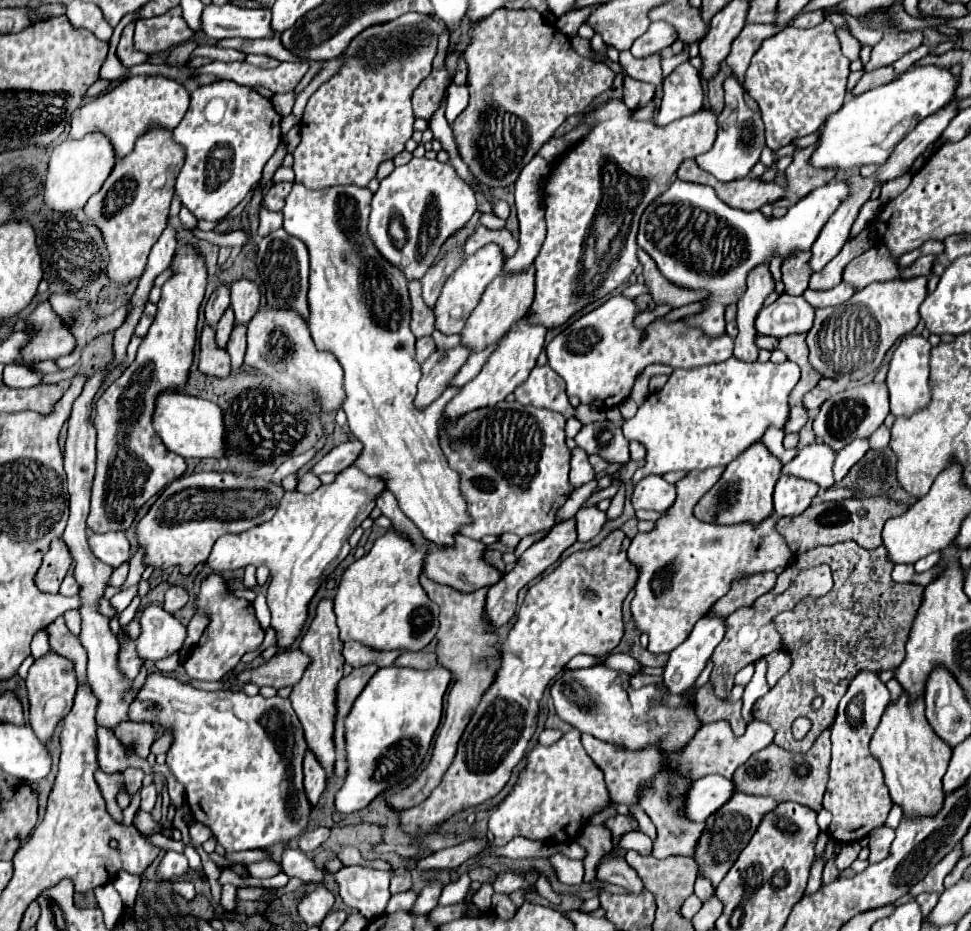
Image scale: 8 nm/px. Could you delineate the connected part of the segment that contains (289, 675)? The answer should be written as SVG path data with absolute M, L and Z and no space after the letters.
M286 649L278 655L274 655L272 659L264 661L260 667L256 669L244 669L236 675L228 675L222 681L230 683L230 685L242 685L242 683L254 683L258 687L262 685L270 685L270 687L292 687L300 681L306 665L308 665L308 657L300 651L300 649Z

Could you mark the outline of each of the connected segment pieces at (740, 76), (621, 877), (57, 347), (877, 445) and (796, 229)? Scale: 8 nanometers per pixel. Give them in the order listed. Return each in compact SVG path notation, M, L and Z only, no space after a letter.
M746 23L742 33L734 39L732 43L732 51L726 57L726 63L732 69L732 75L738 79L740 87L744 89L744 79L746 79L746 69L750 65L752 55L758 51L758 45L772 37L774 33L778 33L780 27L776 25L754 25L754 23Z
M612 859L612 861L600 863L598 865L598 877L606 883L624 887L632 895L638 895L638 893L644 891L644 885L642 885L640 877L634 873L634 869L626 861Z
M48 301L36 303L26 321L26 345L20 349L20 355L26 363L56 361L64 355L70 355L78 341L72 335L70 325L66 325L50 307Z
M882 425L870 439L870 449L884 449L888 447L888 441L890 441L890 431Z
M676 179L670 189L648 205L642 215L638 245L656 261L660 273L674 285L694 291L706 291L704 309L684 317L690 327L700 329L708 339L726 333L724 311L746 291L746 277L762 263L774 257L788 261L794 253L810 251L820 229L846 201L846 181L830 181L788 209L784 217L766 217L762 211L742 211L718 199L712 187Z

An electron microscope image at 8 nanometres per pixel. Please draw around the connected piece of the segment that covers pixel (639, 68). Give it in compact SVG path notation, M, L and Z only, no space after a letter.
M630 51L620 53L620 65L624 67L624 71L638 79L638 81L646 81L652 83L654 87L658 87L662 83L662 69L660 69L661 55L654 54L642 59L632 57Z

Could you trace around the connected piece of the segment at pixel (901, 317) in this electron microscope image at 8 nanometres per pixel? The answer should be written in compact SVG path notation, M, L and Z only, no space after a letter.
M926 277L872 283L862 291L856 291L850 301L842 305L818 309L814 325L806 335L810 365L822 373L822 377L830 379L846 377L850 381L858 381L874 373L896 339L908 335L918 325L918 309L926 299L926 283Z

